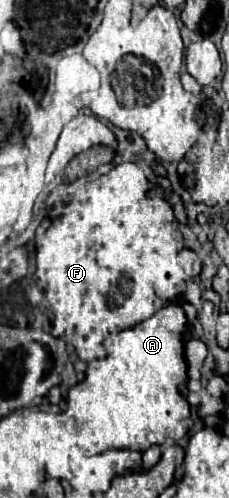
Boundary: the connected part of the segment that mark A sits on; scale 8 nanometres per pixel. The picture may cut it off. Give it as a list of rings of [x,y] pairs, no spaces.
[[[167,305],[155,311],[147,321],[135,325],[135,329],[123,329],[107,337],[107,357],[91,361],[85,373],[85,381],[69,389],[67,409],[59,415],[35,411],[27,417],[27,431],[33,441],[39,445],[45,457],[45,471],[53,479],[71,479],[77,463],[87,455],[97,455],[107,449],[131,449],[141,453],[147,447],[161,445],[177,433],[185,433],[191,427],[189,405],[179,397],[177,385],[187,381],[187,363],[185,363],[185,335],[187,319],[179,305]]]

